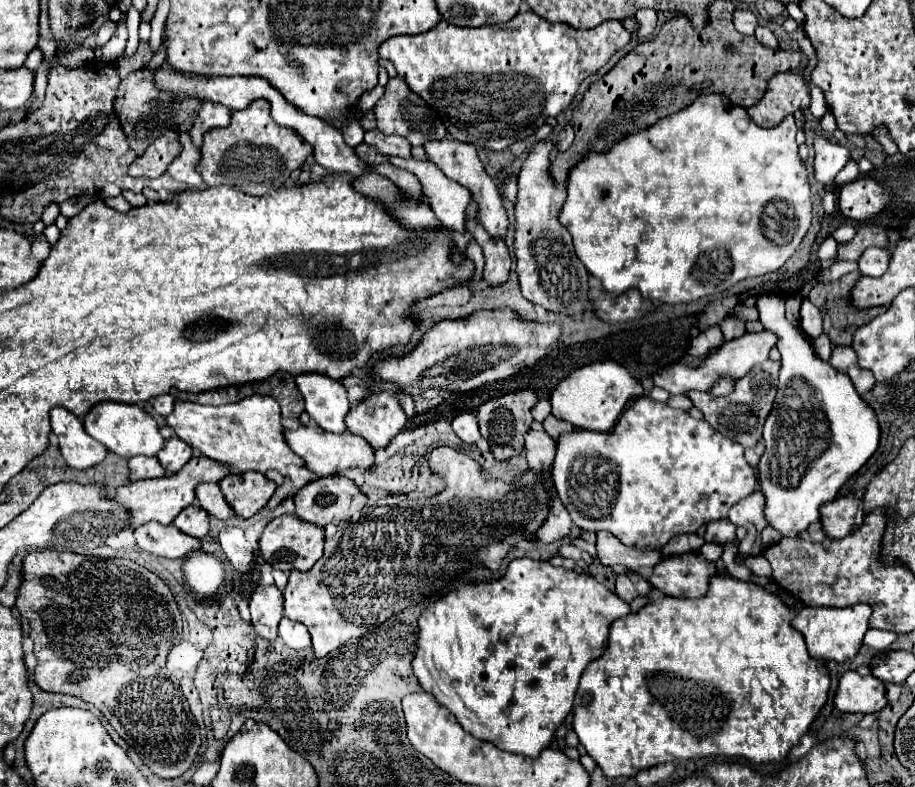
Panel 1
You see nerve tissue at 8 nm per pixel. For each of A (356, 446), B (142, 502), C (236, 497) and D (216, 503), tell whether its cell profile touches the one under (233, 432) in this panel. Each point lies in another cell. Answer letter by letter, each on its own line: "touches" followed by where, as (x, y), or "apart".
A: touches (292, 449)
B: touches (221, 463)
C: touches (249, 471)
D: apart

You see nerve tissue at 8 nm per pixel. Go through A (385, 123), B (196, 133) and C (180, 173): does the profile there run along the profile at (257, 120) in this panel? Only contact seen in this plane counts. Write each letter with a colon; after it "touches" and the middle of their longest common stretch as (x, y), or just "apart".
A: apart
B: touches (216, 127)
C: touches (197, 167)

